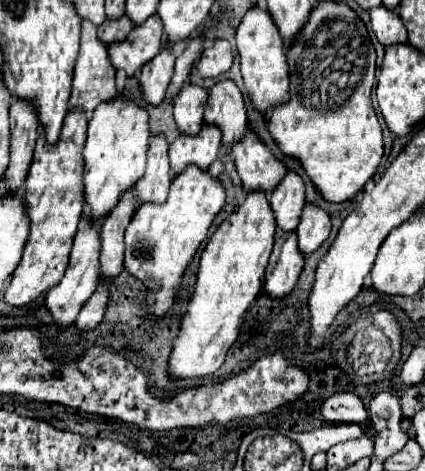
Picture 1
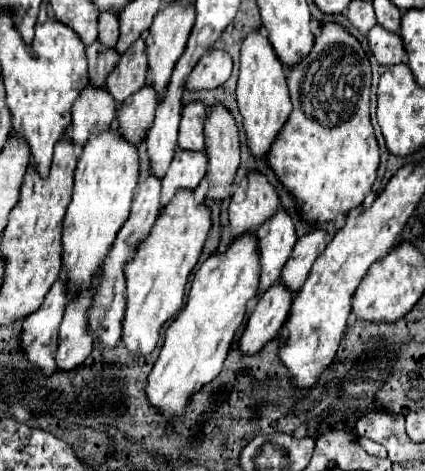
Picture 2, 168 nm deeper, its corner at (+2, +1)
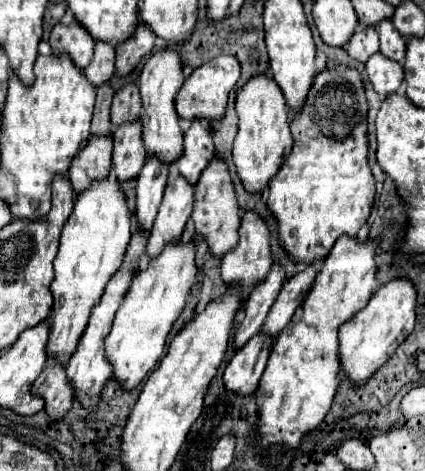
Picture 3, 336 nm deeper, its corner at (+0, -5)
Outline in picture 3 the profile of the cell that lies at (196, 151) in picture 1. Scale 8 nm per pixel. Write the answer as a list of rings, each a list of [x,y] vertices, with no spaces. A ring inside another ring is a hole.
[[[171,174],[167,180],[159,214],[155,218],[155,224],[149,236],[147,254],[151,258],[157,256],[169,240],[175,240],[181,236],[185,222],[191,218],[193,200],[195,200],[195,184],[187,184],[183,176],[177,176],[173,180],[173,174]]]

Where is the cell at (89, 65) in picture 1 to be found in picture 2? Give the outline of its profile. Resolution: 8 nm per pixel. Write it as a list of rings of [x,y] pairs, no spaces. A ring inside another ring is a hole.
[[[87,86],[73,106],[73,124],[69,134],[71,144],[83,148],[91,136],[109,130],[113,118],[115,102],[109,98],[109,92]]]

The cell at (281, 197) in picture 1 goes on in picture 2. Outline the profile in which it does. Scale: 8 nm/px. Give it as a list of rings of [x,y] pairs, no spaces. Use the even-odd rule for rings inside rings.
[[[277,210],[277,214],[257,230],[259,240],[259,288],[257,294],[265,294],[281,276],[281,268],[289,260],[289,254],[297,242],[295,226],[291,216],[285,210]]]

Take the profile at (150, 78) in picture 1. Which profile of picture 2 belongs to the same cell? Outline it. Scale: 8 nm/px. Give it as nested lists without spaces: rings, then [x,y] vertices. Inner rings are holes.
[[[145,84],[137,94],[133,94],[129,100],[123,102],[123,108],[119,110],[119,134],[127,140],[139,146],[141,140],[147,138],[149,128],[153,126],[157,108],[157,96],[153,94],[151,86]]]

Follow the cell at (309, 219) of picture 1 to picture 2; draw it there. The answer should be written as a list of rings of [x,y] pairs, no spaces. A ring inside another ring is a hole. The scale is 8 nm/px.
[[[315,228],[311,234],[305,234],[303,238],[299,238],[293,248],[293,254],[289,256],[289,262],[285,264],[285,268],[281,272],[279,282],[291,292],[301,290],[315,258],[323,250],[325,250],[325,232],[323,230]]]

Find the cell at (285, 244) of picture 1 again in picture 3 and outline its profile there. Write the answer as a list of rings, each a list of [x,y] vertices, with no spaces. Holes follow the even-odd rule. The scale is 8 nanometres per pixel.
[[[263,332],[255,334],[243,348],[235,352],[233,360],[225,368],[225,386],[239,394],[251,394],[259,384],[271,348],[273,340],[267,340]]]

